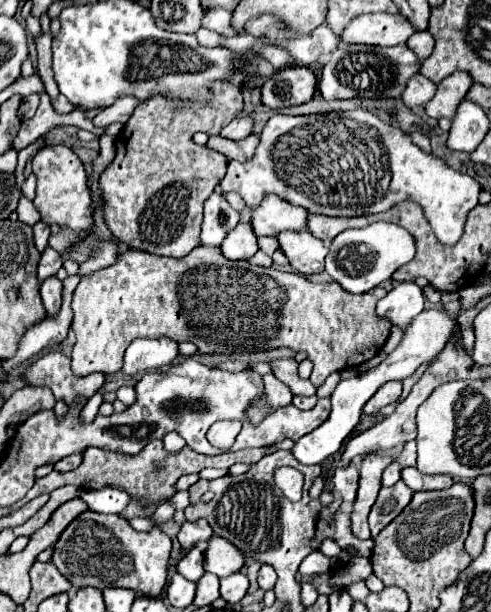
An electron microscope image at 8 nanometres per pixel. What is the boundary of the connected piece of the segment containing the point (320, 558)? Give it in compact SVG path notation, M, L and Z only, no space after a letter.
M318 550L307 556L299 566L298 571L305 576L313 576L329 571L330 558Z

